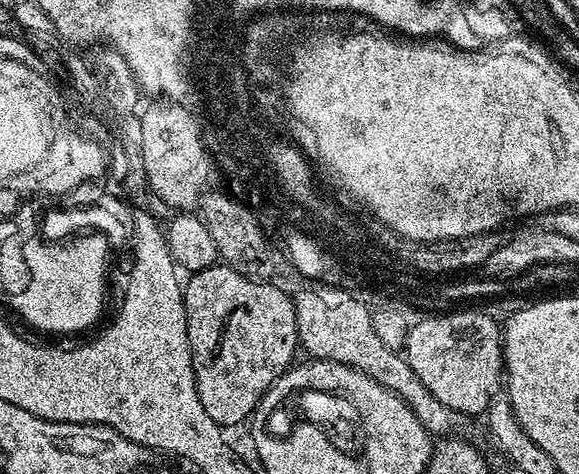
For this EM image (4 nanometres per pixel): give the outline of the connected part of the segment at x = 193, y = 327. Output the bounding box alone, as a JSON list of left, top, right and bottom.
[182,265,300,429]

